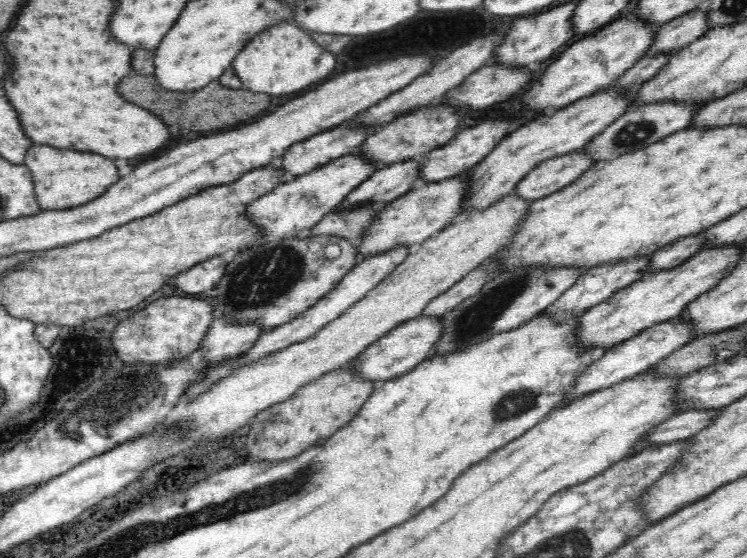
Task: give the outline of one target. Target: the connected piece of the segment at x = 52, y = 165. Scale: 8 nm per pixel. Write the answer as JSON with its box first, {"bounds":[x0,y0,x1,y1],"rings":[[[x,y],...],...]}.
{"bounds":[24,146,118,210],"rings":[[[32,146],[24,164],[34,176],[34,188],[42,210],[62,210],[80,206],[104,194],[108,186],[118,182],[118,168],[102,154],[84,154],[72,150],[56,150],[52,146]]]}

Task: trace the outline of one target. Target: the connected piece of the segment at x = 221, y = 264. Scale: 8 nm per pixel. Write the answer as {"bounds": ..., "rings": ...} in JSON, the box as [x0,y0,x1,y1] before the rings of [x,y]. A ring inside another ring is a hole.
{"bounds":[173,256,227,294],"rings":[[[222,256],[209,258],[204,262],[200,262],[200,264],[196,264],[190,270],[180,272],[173,280],[175,285],[180,290],[184,290],[186,294],[200,294],[204,290],[214,288],[222,280],[222,276],[226,272],[226,265],[227,263]]]}

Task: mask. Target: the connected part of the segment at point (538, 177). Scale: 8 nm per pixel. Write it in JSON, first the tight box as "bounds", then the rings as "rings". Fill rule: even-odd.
{"bounds":[514,150,593,202],"rings":[[[584,150],[549,158],[526,175],[514,191],[528,202],[544,198],[572,184],[593,164]]]}

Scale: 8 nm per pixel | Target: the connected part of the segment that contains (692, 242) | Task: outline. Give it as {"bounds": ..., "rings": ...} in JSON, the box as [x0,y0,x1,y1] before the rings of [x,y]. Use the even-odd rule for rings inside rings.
{"bounds":[648,233,707,270],"rings":[[[704,233],[692,234],[686,238],[678,238],[678,242],[672,242],[664,248],[660,248],[652,258],[649,258],[648,270],[671,269],[684,264],[691,256],[702,250],[707,242],[707,235]]]}

